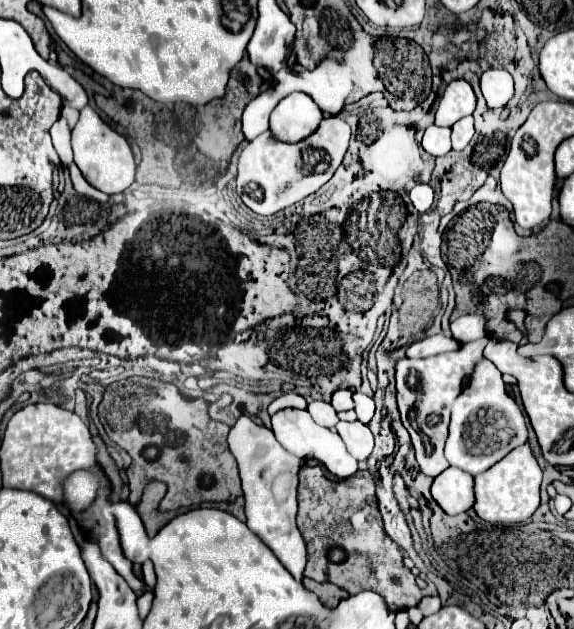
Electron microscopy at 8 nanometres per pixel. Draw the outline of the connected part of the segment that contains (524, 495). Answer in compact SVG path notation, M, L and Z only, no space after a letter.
M525 443L513 449L495 467L479 473L475 477L475 513L487 523L523 523L539 507L539 487L541 487L541 467Z

